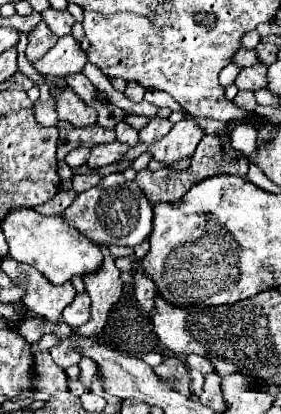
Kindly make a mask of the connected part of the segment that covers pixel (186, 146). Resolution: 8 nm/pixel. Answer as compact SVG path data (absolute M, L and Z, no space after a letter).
M178 121L170 133L150 145L138 141L130 153L126 155L117 163L124 161L132 161L142 153L150 153L156 161L164 163L164 165L174 165L174 161L182 161L182 159L190 159L196 151L196 145L200 143L200 139L204 137L204 131L194 123L194 121Z

